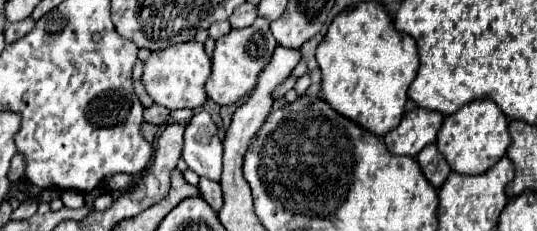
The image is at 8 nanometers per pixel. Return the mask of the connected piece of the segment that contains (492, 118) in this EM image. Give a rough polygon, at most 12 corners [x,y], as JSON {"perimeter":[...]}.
{"perimeter":[[491,100],[445,116],[437,148],[453,172],[481,174],[511,144]]}

